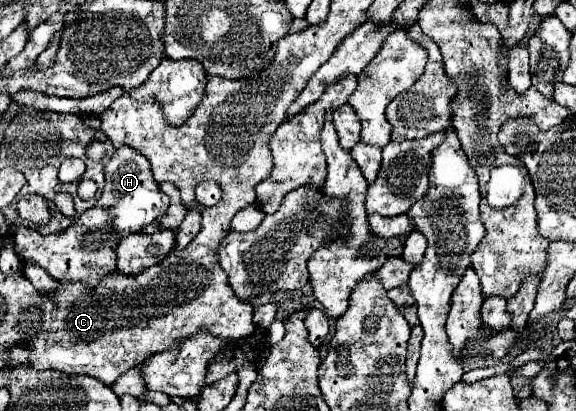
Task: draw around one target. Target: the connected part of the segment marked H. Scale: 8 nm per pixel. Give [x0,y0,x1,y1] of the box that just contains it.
[16,148,168,288]

